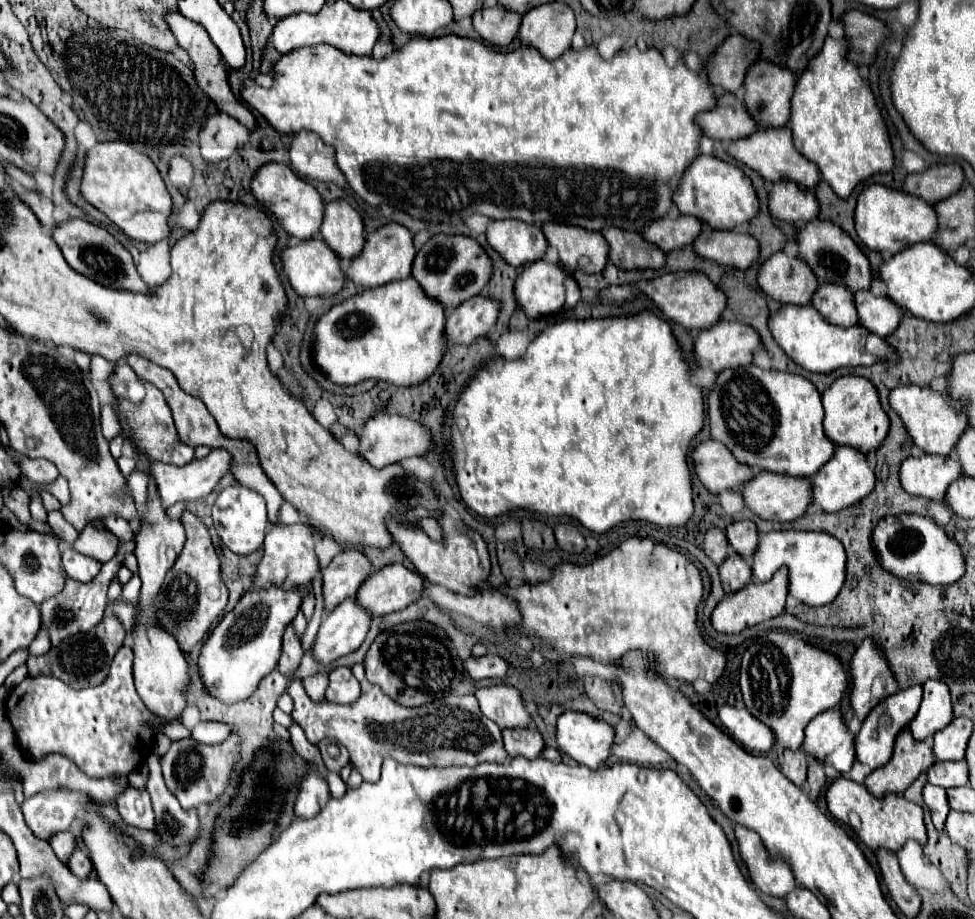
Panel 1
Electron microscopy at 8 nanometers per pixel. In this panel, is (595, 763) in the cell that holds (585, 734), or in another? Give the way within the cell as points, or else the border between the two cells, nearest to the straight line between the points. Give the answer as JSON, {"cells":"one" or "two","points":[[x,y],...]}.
{"cells":"one","points":[[590,758]]}

